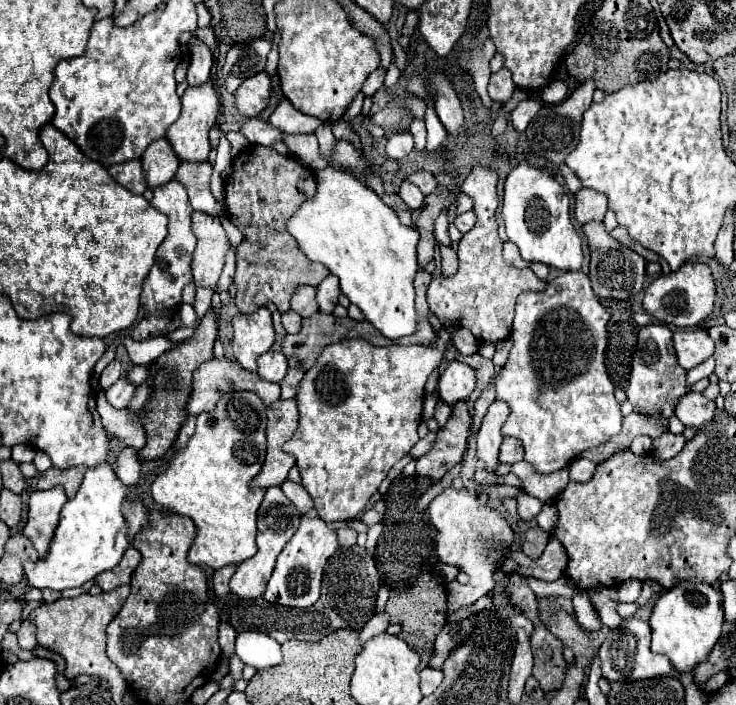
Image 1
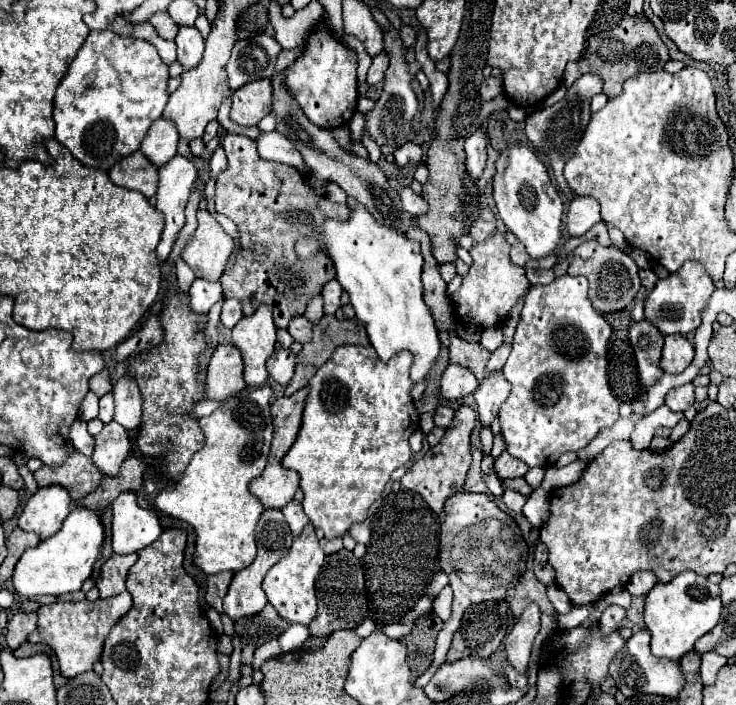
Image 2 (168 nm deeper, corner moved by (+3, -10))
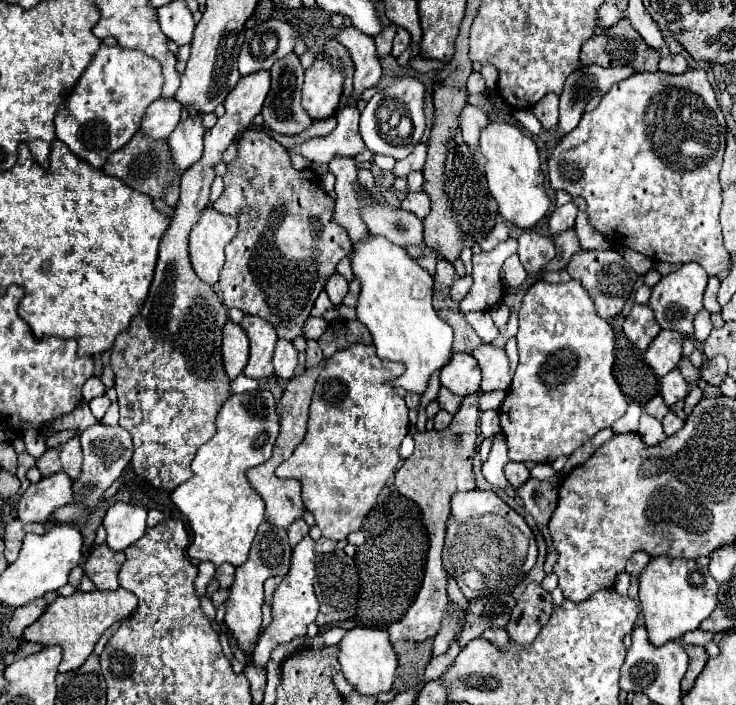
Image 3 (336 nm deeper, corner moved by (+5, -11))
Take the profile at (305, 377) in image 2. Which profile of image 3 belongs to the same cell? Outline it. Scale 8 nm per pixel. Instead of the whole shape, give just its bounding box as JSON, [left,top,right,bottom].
[306,340,322,368]

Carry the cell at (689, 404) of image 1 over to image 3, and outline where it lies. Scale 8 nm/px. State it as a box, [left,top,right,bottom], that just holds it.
[660,368,688,406]

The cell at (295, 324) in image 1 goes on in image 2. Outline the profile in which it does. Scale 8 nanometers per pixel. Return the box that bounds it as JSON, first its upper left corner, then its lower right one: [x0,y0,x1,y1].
[288,317,314,343]

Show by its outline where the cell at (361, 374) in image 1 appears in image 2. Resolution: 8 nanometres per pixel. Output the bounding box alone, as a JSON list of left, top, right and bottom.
[282,345,418,539]

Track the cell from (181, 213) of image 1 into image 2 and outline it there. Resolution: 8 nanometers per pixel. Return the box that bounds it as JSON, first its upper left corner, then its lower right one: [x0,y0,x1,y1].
[156,153,198,261]

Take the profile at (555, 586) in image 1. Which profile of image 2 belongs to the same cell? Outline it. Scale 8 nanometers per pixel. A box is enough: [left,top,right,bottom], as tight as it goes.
[434,493,528,667]

